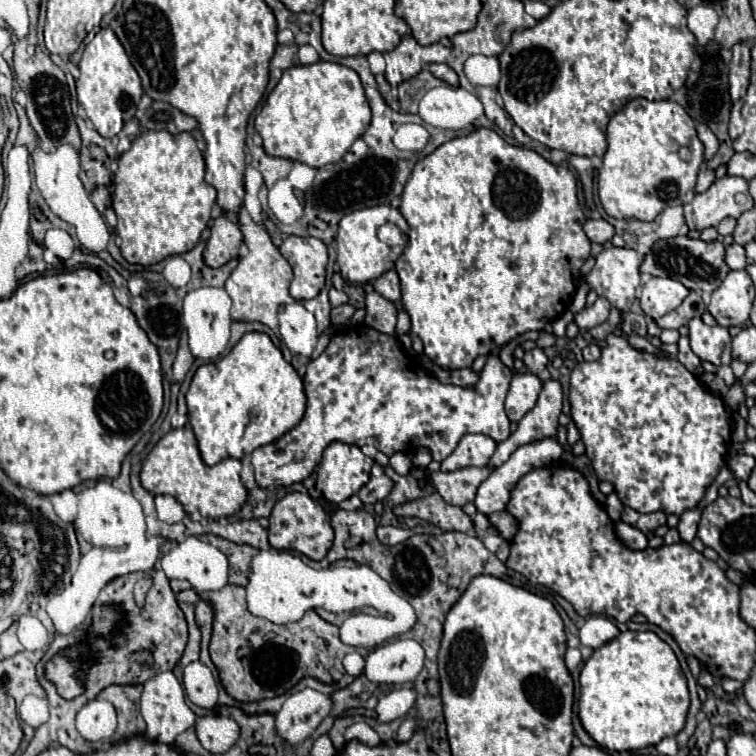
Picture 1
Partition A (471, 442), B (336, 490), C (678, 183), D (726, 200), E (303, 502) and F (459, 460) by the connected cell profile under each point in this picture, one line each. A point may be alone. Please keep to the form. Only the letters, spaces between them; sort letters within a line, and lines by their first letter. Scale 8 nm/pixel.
A F
B
C
D
E

